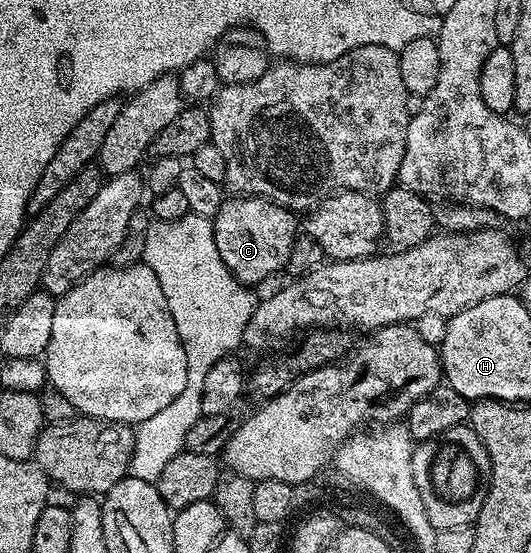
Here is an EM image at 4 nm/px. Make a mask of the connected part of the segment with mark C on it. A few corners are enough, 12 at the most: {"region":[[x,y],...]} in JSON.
{"region":[[262,196],[223,199],[212,223],[247,286],[282,272],[299,217]]}

